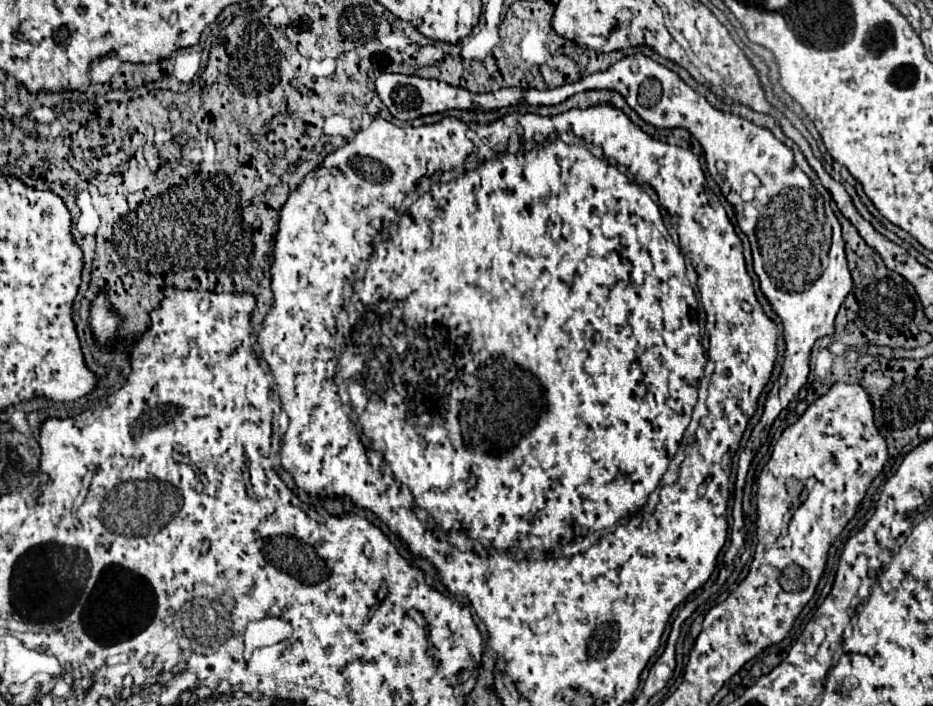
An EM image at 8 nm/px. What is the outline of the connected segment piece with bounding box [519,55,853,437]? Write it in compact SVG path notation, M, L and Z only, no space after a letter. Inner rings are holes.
M629 55L607 71L593 73L571 85L545 91L521 91L519 103L559 105L569 97L589 89L611 89L621 93L627 105L653 127L687 129L701 143L707 169L721 187L727 201L733 207L743 207L741 215L737 217L737 225L751 243L753 267L759 277L761 291L783 321L783 339L787 345L779 385L769 391L761 421L753 429L753 437L759 437L763 431L769 431L779 413L787 409L793 399L797 399L801 387L807 383L811 347L819 337L833 335L835 315L853 287L845 244L841 239L841 224L830 203L829 209L823 211L823 197L811 185L809 177L795 165L793 151L775 139L771 131L757 127L737 115L727 115L713 109L701 95L687 87L677 73L665 69L645 55ZM747 171L753 171L761 181L759 189L755 191L755 199L749 203L741 201L739 197L739 191L743 189L743 175Z

